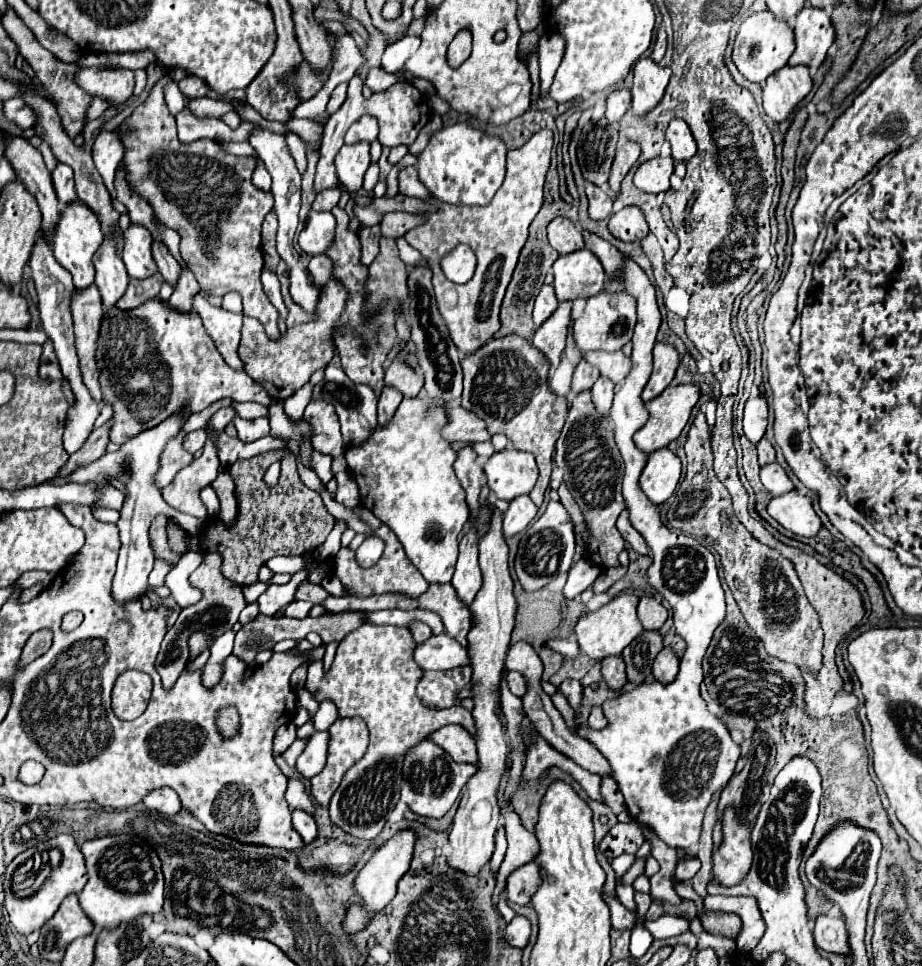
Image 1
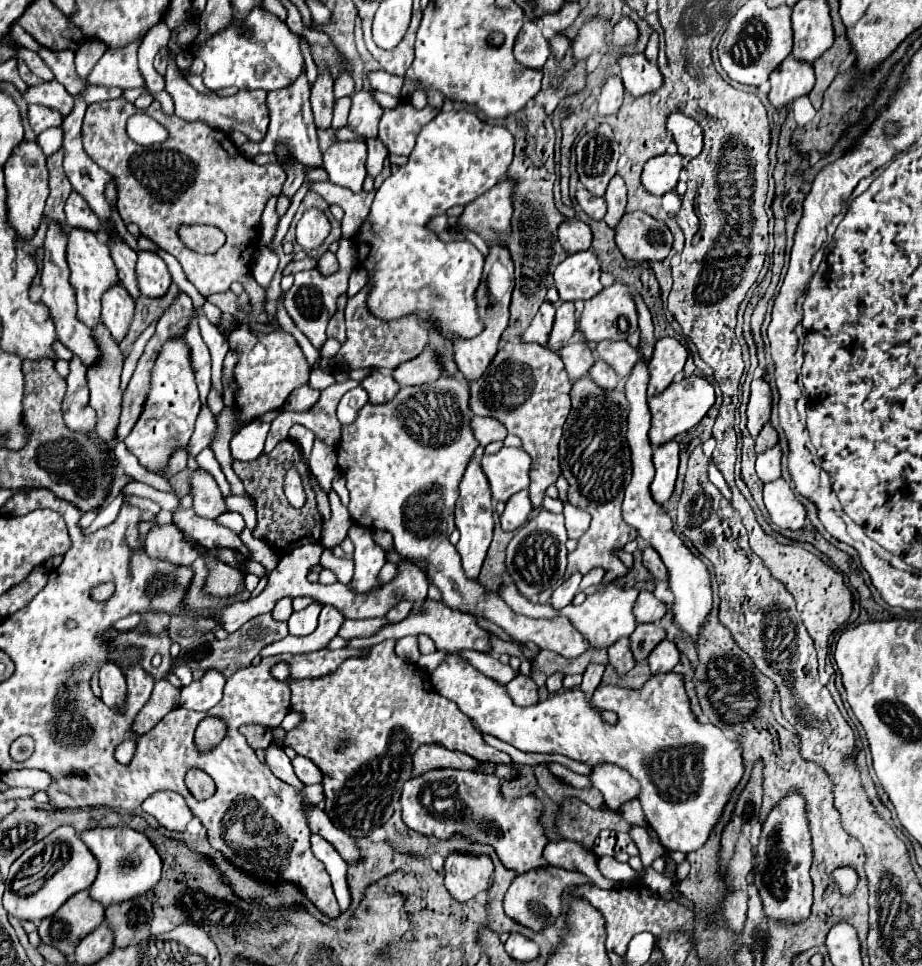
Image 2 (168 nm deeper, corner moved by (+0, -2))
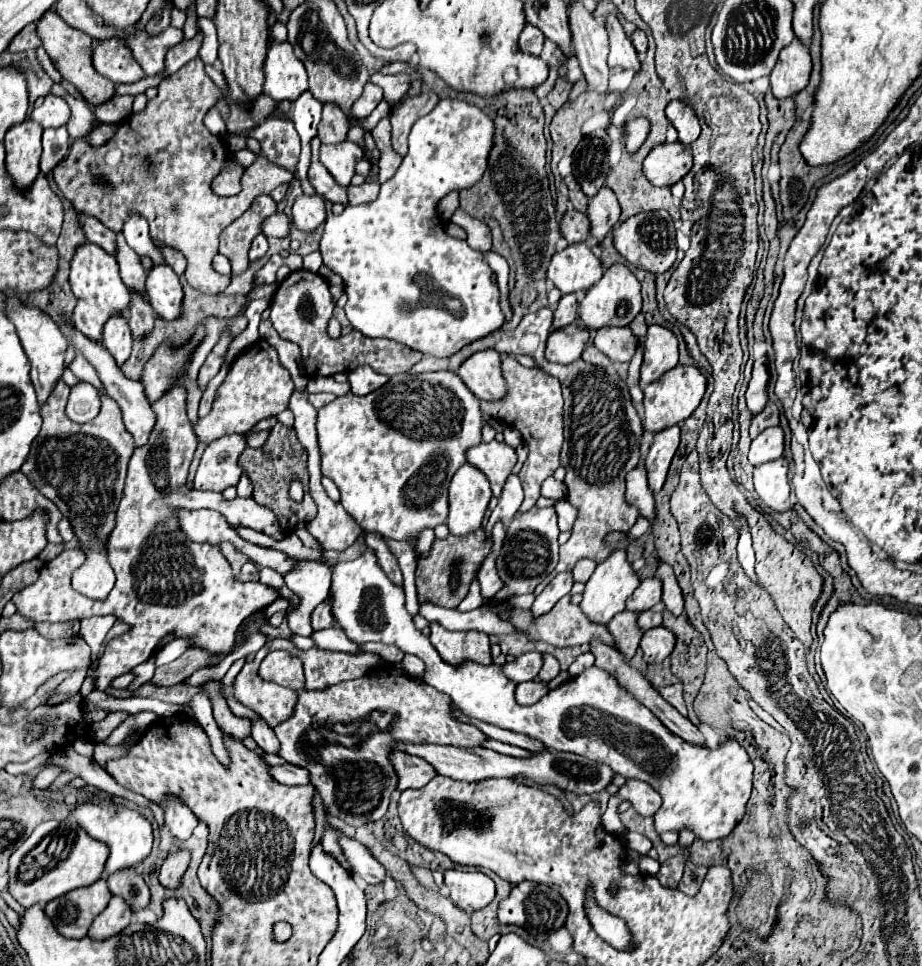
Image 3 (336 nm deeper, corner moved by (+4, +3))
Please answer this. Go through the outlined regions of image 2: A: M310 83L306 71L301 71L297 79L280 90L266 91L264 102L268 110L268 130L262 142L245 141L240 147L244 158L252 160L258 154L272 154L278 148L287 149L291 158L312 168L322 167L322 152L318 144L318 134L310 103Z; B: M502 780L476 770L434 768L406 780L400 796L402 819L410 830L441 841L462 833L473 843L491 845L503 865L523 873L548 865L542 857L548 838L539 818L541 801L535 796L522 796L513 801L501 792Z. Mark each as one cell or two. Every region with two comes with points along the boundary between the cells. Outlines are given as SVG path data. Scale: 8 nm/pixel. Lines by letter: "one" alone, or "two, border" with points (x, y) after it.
A: one
B: one

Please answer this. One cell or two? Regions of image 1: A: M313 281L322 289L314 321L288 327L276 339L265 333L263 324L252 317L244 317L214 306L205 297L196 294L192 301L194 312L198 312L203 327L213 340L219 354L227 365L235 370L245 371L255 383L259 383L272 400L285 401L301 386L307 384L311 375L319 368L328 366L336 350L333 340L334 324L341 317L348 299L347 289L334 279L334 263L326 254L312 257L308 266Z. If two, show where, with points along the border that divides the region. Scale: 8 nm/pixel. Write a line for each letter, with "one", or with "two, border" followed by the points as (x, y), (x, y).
A: two, border (243, 316), (237, 349), (238, 357), (242, 361), (243, 370)

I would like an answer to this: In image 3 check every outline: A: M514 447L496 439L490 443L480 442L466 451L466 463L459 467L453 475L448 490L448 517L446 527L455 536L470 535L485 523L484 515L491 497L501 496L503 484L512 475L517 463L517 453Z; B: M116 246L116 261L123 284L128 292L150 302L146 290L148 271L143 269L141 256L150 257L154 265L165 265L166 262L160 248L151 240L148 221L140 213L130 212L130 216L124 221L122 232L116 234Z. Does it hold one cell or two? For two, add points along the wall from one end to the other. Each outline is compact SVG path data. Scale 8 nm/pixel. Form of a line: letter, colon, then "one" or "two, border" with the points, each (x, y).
A: two, border (466, 462), (472, 464), (484, 475), (488, 481), (492, 496)
B: two, border (122, 232), (121, 234), (125, 241), (140, 256)

